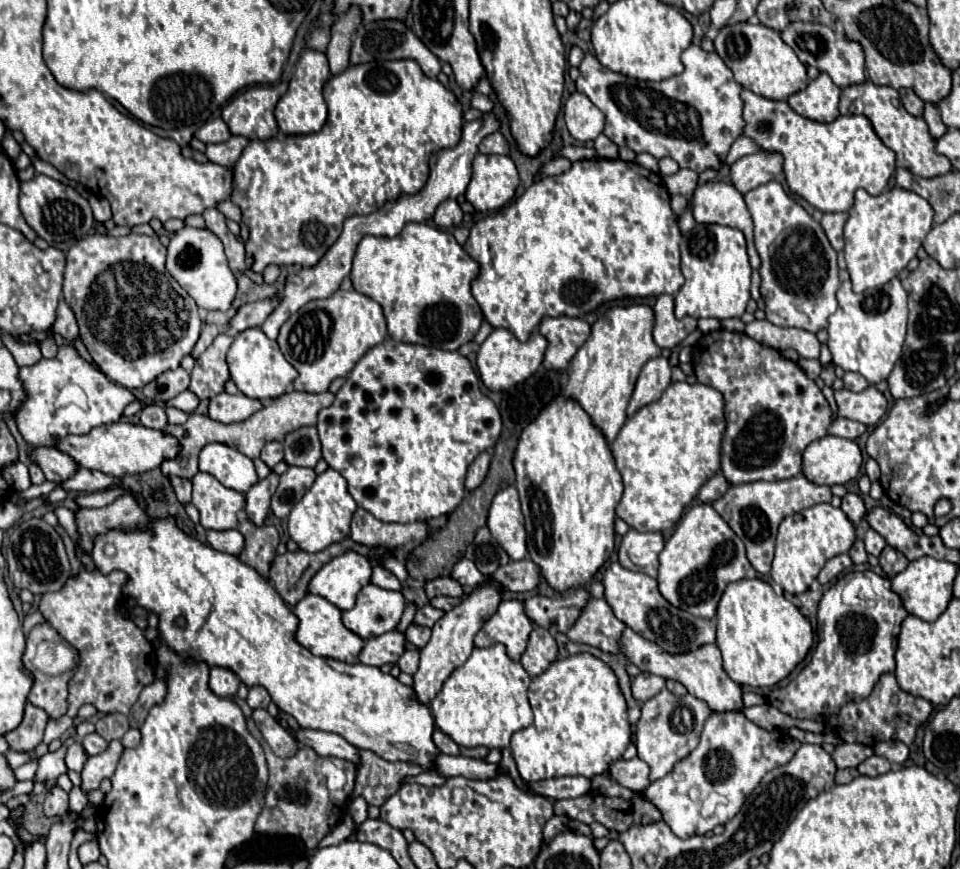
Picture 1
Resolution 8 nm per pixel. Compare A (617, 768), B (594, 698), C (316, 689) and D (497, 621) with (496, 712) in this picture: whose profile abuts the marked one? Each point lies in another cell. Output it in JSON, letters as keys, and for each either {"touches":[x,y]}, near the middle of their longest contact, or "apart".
{"A":"apart","B":{"touches":[531,711]},"C":{"touches":[432,715]},"D":{"touches":[505,650]}}

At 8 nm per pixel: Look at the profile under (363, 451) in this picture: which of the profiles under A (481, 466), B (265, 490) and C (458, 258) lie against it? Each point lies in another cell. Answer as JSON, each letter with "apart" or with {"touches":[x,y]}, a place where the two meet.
{"A":{"touches":[468,467]},"B":"apart","C":{"touches":[421,344]}}

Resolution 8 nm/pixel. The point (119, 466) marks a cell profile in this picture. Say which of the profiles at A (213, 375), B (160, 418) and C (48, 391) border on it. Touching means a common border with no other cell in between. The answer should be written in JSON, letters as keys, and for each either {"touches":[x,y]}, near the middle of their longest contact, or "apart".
{"A":"apart","B":{"touches":[149,426]},"C":{"touches":[87,432]}}

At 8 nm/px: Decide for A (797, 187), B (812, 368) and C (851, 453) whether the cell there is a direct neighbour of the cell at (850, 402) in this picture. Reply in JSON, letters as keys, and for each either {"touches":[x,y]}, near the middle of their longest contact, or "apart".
{"A":"apart","B":"apart","C":"apart"}

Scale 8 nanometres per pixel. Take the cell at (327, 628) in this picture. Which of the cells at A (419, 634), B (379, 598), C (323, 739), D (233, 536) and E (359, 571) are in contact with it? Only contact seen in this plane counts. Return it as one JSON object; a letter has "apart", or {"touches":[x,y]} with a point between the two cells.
{"A":"apart","B":{"touches":[350,629]},"C":"apart","D":"apart","E":{"touches":[326,599]}}

